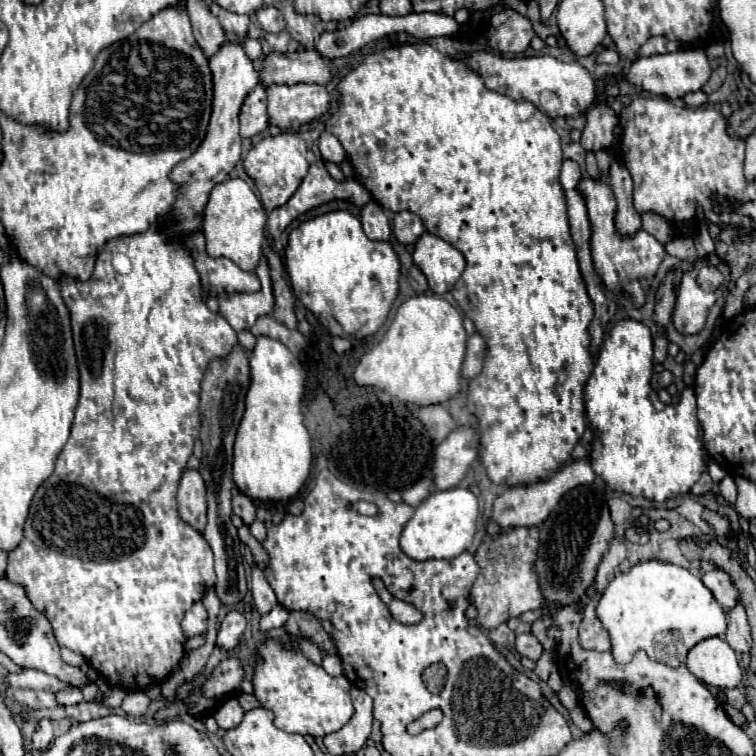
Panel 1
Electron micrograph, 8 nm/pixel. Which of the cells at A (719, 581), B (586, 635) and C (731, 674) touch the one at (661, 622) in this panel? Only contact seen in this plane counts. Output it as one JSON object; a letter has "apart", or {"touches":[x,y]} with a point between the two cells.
{"A":{"touches":[711,592]},"B":{"touches":[602,624]},"C":{"touches":[698,643]}}

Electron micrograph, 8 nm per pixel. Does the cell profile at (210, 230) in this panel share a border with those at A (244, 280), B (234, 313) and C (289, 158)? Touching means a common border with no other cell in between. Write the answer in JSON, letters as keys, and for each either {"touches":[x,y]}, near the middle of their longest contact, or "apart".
{"A":{"touches":[222,256]},"B":{"touches":[258,264]},"C":{"touches":[263,205]}}

